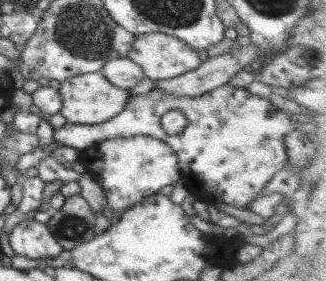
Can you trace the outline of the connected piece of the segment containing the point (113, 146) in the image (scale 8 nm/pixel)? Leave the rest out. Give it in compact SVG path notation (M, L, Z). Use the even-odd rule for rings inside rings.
M130 136L130 137L115 137L111 140L103 140L97 144L93 144L88 148L79 150L79 155L76 158L77 162L81 162L89 173L106 192L106 199L109 210L115 210L120 213L123 208L129 207L141 202L142 198L155 194L165 188L165 186L174 186L182 177L178 158L175 152L167 144L157 140L152 136Z

